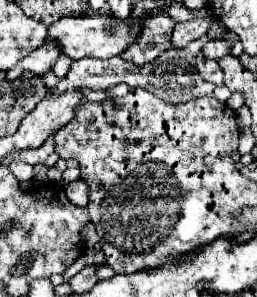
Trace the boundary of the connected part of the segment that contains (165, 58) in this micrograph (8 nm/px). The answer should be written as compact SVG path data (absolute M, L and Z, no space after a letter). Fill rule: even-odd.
M202 37L198 41L192 41L184 49L168 49L168 51L162 51L154 61L150 61L148 65L142 65L142 67L138 67L138 65L134 65L130 61L124 61L120 55L118 57L110 57L110 59L84 57L84 59L72 61L70 73L64 79L60 79L50 89L50 93L60 95L60 93L64 93L68 89L80 89L80 87L88 87L88 89L94 89L94 91L106 91L112 85L126 83L128 87L142 87L142 89L146 89L150 93L156 93L156 97L162 97L164 101L170 101L170 103L186 103L186 101L190 101L190 97L212 93L212 89L216 87L212 83L202 81L202 77L198 77L198 73L194 69L194 57L202 49L202 45L206 45L206 43L208 43L208 39Z

